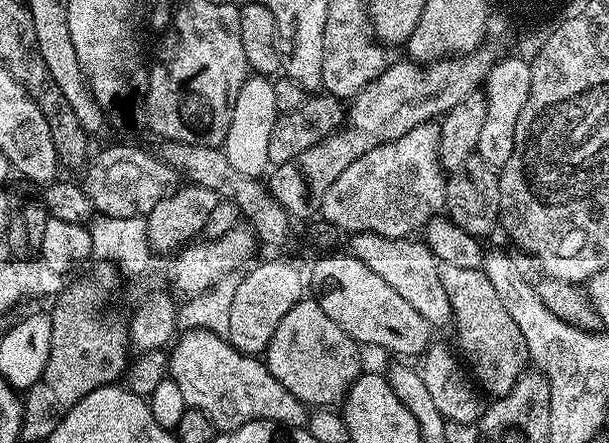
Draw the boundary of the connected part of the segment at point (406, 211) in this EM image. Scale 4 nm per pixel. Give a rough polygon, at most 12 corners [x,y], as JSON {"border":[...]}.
{"border":[[414,128],[320,197],[341,232],[406,239],[447,202],[439,138]]}

